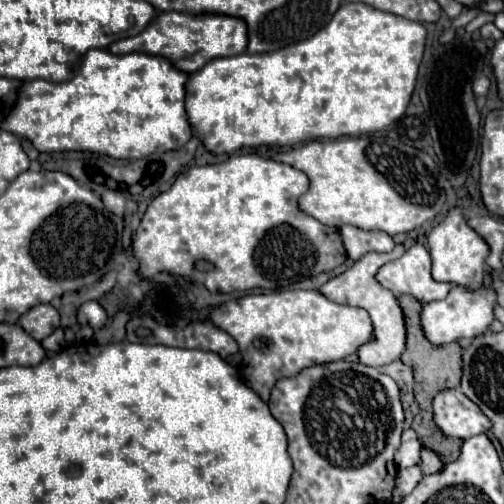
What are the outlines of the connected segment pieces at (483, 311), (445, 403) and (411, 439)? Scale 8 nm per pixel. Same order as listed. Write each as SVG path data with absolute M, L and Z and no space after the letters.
M486 276L484 284L474 292L468 292L462 286L454 286L444 300L424 304L420 310L420 326L424 330L424 336L436 346L456 342L458 338L476 338L484 334L490 322L494 320L494 310L492 310L494 304L496 304L496 294L490 286L490 278Z
M442 390L436 394L434 402L434 424L446 438L472 438L478 434L486 434L490 430L488 418L476 410L476 404L460 390Z
M412 428L404 430L402 434L402 446L398 448L398 452L394 454L394 462L398 468L410 468L410 466L416 466L420 462L420 442L418 442L418 436Z

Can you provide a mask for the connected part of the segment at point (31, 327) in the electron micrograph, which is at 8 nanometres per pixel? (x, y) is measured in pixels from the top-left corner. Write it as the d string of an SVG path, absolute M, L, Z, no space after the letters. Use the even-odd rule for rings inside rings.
M38 304L30 308L26 314L22 314L18 318L18 324L28 334L32 334L32 338L42 342L46 336L50 336L60 326L60 316L56 308L52 308L50 304Z

